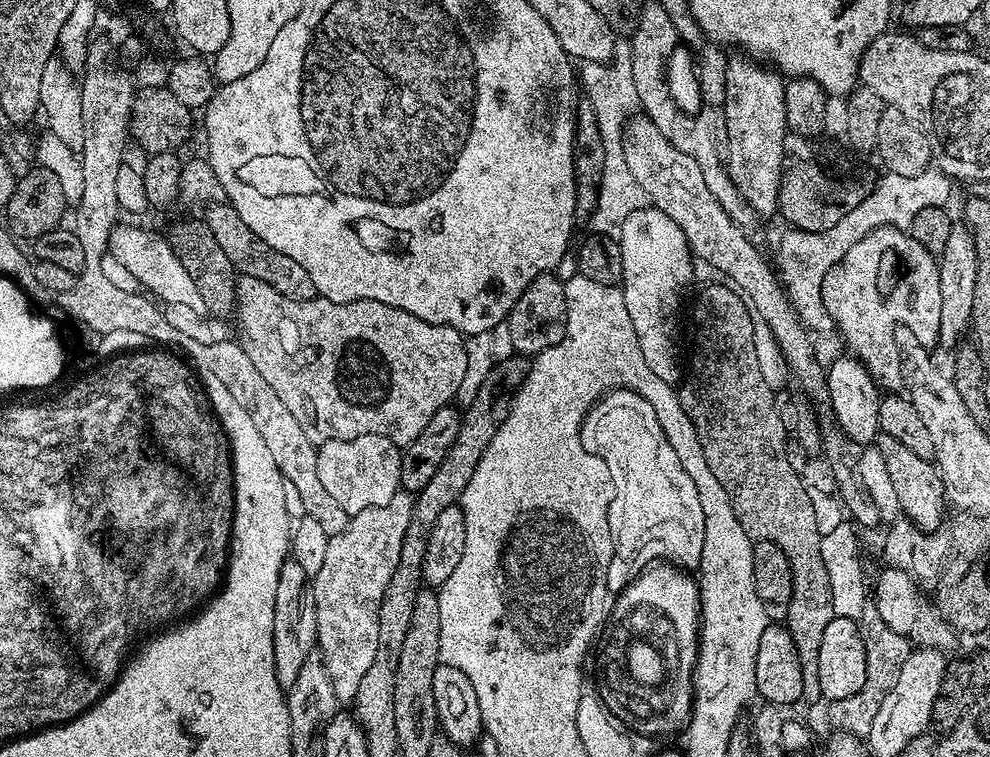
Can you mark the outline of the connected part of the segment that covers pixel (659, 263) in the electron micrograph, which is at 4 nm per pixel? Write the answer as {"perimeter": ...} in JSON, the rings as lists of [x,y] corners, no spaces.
{"perimeter":[[[645,206],[634,210],[620,224],[618,233],[620,249],[622,250],[622,270],[624,282],[622,291],[626,298],[626,310],[630,314],[630,322],[634,322],[634,334],[638,334],[638,346],[642,350],[642,358],[646,366],[662,378],[662,382],[675,385],[681,379],[682,368],[676,365],[676,327],[680,324],[680,295],[688,288],[688,283],[694,280],[694,257],[686,234],[674,222],[674,218],[666,218],[662,210]]]}

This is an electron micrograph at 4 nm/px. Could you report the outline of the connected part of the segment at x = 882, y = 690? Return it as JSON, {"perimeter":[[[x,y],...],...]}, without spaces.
{"perimeter":[[[865,606],[858,621],[862,642],[864,643],[864,681],[862,690],[850,694],[850,698],[833,700],[827,705],[835,727],[841,732],[849,732],[861,738],[870,734],[870,726],[874,726],[874,717],[878,715],[878,706],[882,706],[882,698],[890,694],[894,682],[898,682],[898,670],[902,670],[902,662],[914,651],[913,645],[902,634],[890,630],[886,622],[878,614],[874,606]]]}

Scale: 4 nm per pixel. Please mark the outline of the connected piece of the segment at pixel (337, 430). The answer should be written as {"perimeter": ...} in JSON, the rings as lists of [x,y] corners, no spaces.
{"perimeter":[[[240,276],[236,282],[236,311],[234,320],[240,323],[240,332],[242,343],[246,354],[250,354],[250,362],[254,362],[258,374],[266,378],[266,383],[282,398],[286,405],[286,410],[294,414],[298,421],[298,426],[306,433],[306,438],[317,446],[330,442],[331,440],[349,440],[358,438],[362,434],[382,434],[390,438],[390,442],[406,446],[422,434],[422,429],[426,427],[426,422],[438,414],[438,410],[449,407],[455,401],[458,394],[458,386],[461,385],[462,378],[465,377],[466,369],[466,346],[465,337],[450,326],[441,324],[431,324],[422,322],[422,318],[414,318],[414,314],[406,314],[406,310],[398,310],[394,306],[386,306],[386,302],[374,302],[373,300],[355,300],[354,302],[330,302],[323,298],[314,300],[295,300],[286,298],[274,290],[274,286],[266,286],[266,282],[259,278],[250,278],[249,276]]]}

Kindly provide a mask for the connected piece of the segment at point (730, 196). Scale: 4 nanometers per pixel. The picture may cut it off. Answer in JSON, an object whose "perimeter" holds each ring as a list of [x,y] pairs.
{"perimeter":[[[658,2],[652,4],[645,3],[640,9],[640,18],[636,22],[635,28],[630,33],[630,43],[632,45],[632,73],[634,74],[634,87],[638,89],[640,108],[643,115],[648,116],[658,130],[662,130],[662,138],[670,138],[682,154],[690,154],[698,166],[702,166],[702,178],[706,181],[706,186],[710,189],[710,194],[718,198],[718,206],[730,214],[730,218],[739,228],[752,230],[758,223],[756,211],[748,205],[746,198],[738,192],[738,186],[728,176],[725,161],[722,159],[722,152],[716,149],[716,144],[712,141],[712,132],[695,115],[688,115],[674,104],[674,99],[670,96],[670,90],[665,80],[665,68],[670,54],[674,52],[678,41],[674,22],[670,22],[666,10]]]}

